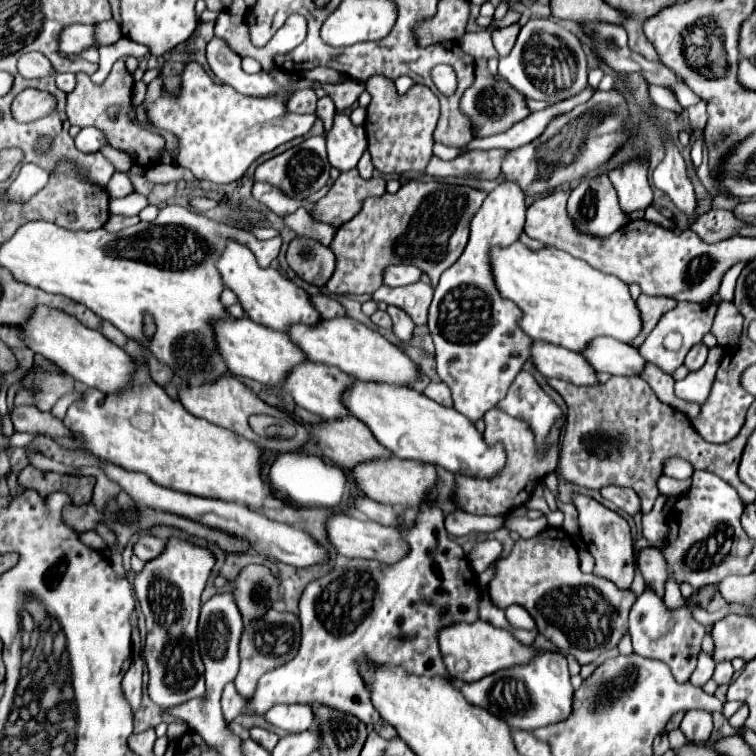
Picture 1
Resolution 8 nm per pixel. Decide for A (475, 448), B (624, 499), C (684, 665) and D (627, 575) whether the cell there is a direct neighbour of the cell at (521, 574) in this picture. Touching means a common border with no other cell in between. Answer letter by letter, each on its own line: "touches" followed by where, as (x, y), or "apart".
A: apart
B: apart
C: touches (629, 613)
D: touches (610, 580)

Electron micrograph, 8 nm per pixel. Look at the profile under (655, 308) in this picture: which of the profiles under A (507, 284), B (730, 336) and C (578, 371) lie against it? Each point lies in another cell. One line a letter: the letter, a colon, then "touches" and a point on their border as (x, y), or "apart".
A: touches (641, 321)
B: apart
C: apart

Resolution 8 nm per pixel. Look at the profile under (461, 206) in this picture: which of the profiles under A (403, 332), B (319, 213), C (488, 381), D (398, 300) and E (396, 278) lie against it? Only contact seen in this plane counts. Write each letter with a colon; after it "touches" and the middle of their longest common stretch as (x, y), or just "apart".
A: apart
B: touches (363, 201)
C: touches (465, 245)
D: touches (375, 290)
E: touches (398, 264)

